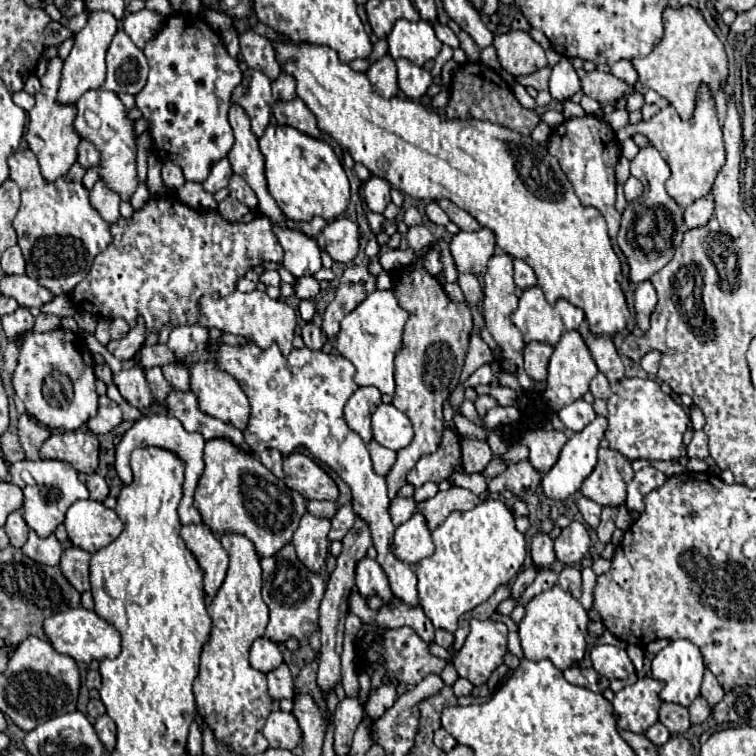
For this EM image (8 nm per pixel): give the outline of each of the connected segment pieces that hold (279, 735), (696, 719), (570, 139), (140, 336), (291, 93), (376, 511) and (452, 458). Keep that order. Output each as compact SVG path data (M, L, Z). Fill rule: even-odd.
M282 710L270 712L264 724L264 736L272 748L286 748L286 750L294 750L302 740L296 716L292 716L292 712Z
M698 696L698 698L688 706L688 710L690 710L690 722L692 722L692 724L702 724L702 722L710 716L710 706L708 706L708 702L706 702L702 696Z
M596 116L572 118L552 130L550 140L548 140L548 152L558 158L560 168L572 182L574 192L580 198L580 202L584 206L598 208L608 222L610 238L616 238L618 228L620 228L620 214L614 208L614 202L616 202L614 166L620 156L620 144L616 142L614 130Z
M140 318L138 324L136 324L136 328L132 328L128 332L128 336L124 336L122 340L110 342L106 348L118 360L130 360L138 352L138 348L142 346L142 342L144 342L144 324L142 324L142 318Z
M280 70L280 76L272 82L272 96L274 96L274 100L294 100L296 98L294 86L296 86L294 76L290 76L284 70Z
M176 326L170 332L168 348L172 350L174 358L188 368L196 362L216 360L220 370L232 374L238 380L252 408L250 424L244 430L244 438L254 454L260 454L266 448L276 448L284 456L288 456L300 448L306 448L312 456L330 466L352 488L354 512L356 516L366 520L372 530L372 540L378 550L376 560L388 574L392 592L410 606L420 604L416 574L410 570L408 564L396 560L392 554L392 536L396 526L392 524L388 514L390 500L386 478L378 476L372 470L366 442L360 438L360 434L352 432L352 428L348 428L344 420L344 404L358 390L354 382L354 364L340 354L324 354L322 350L310 350L306 346L300 350L294 348L288 356L282 356L276 344L264 350L252 342L242 346L220 344L216 348L208 342L210 336L204 326Z
M446 428L438 450L420 458L418 464L410 470L410 474L406 478L410 484L414 484L414 488L422 486L424 482L440 484L442 480L446 480L450 474L456 472L460 462L462 462L460 436L456 432L452 432L450 428Z

